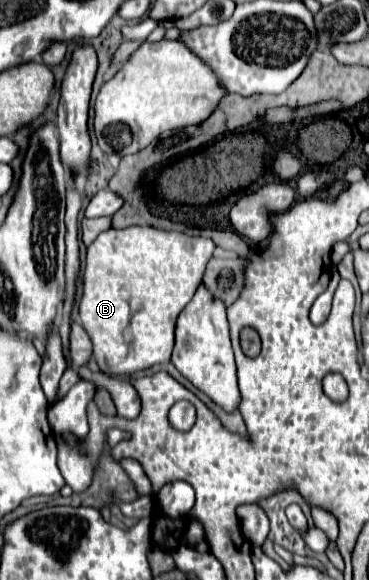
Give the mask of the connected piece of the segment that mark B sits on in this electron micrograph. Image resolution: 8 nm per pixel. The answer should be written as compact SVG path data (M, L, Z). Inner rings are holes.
M155 227L109 229L87 247L79 315L93 341L93 357L97 359L103 373L131 375L153 365L169 363L175 345L175 321L183 307L193 299L199 283L203 283L203 271L213 257L213 251L215 243L207 237L193 237L179 231L161 231Z

